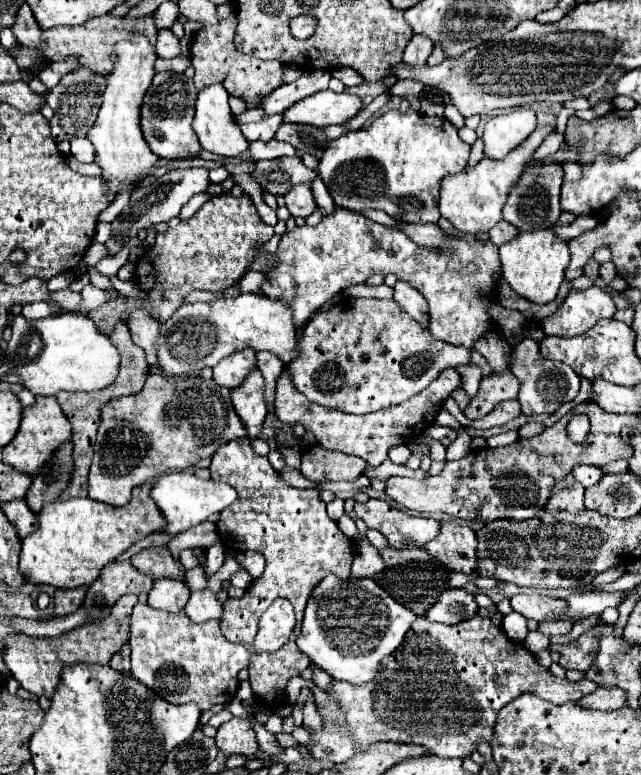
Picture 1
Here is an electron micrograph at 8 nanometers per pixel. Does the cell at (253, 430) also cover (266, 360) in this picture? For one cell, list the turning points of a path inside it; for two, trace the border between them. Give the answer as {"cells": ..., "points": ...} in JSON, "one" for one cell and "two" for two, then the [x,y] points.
{"cells":"two","points":[[257,367],[262,371],[262,376],[264,377],[266,383],[265,399],[268,405],[268,410],[270,412]]}

